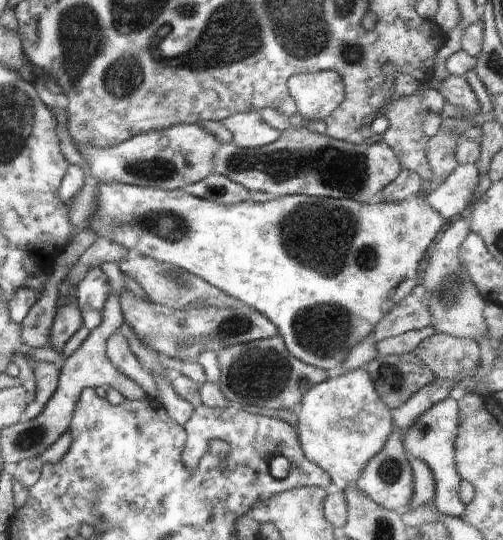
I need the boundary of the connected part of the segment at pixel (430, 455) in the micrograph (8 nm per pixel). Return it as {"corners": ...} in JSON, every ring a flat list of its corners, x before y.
{"corners":[[450,396,434,404,421,416,418,416,404,436,404,447,407,454,416,456,427,463,435,481,435,496,433,506,442,515,462,518,466,506,459,496,459,487,462,478,456,469,454,459,454,442,459,428,458,401]]}

